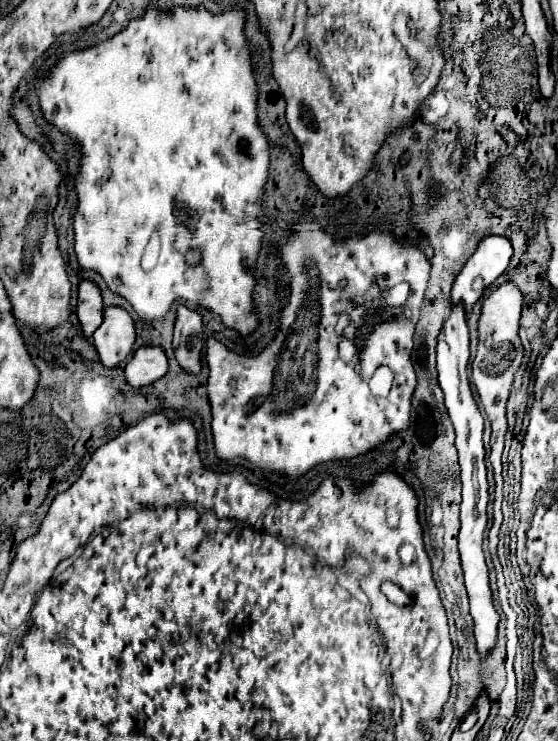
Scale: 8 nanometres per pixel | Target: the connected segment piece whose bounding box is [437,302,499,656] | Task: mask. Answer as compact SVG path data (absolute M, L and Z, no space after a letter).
M449 302L449 316L443 322L443 328L439 332L439 344L437 344L437 370L439 370L439 384L445 394L445 406L449 412L449 418L455 426L457 438L457 450L459 450L459 466L461 466L461 482L463 482L463 502L461 502L461 530L459 530L459 552L461 552L461 564L465 572L465 586L471 600L471 616L475 620L475 640L477 650L481 656L489 652L489 648L495 646L497 640L497 624L499 614L493 606L491 588L489 588L489 570L483 556L483 530L487 526L487 478L485 478L485 450L483 450L483 416L477 408L477 402L471 396L469 380L467 380L467 360L469 360L469 330L467 330L467 314L463 304L451 304Z

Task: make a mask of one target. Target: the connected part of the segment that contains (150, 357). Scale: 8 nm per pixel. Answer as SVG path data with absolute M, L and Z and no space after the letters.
M141 346L125 366L125 378L133 388L143 388L159 380L167 372L167 354L161 346Z

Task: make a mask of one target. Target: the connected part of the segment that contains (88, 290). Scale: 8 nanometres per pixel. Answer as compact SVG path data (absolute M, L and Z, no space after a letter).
M83 280L81 286L79 286L77 316L81 320L85 336L91 336L101 326L101 322L103 322L103 298L101 298L101 290L91 280Z

